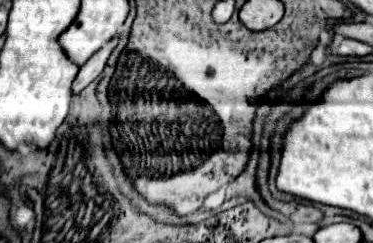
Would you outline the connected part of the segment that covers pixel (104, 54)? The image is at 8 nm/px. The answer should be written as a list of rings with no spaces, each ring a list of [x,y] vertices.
[[[112,38],[112,40],[110,40],[108,44],[104,44],[86,64],[80,66],[80,72],[78,72],[78,76],[76,76],[74,84],[72,84],[72,94],[80,94],[92,80],[96,80],[96,78],[102,74],[102,70],[104,70],[104,66],[106,66],[112,50],[116,48],[116,44],[118,44],[118,38]]]

